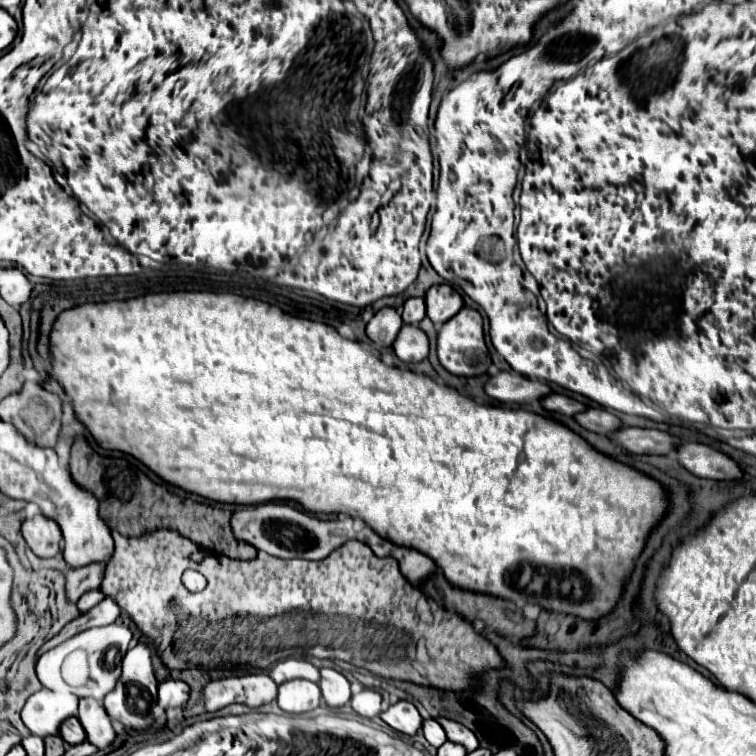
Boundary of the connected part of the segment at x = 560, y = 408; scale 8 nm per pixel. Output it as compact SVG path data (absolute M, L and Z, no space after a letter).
M549 393L541 399L541 405L549 413L561 413L561 415L573 415L573 411L583 411L585 405L559 393Z

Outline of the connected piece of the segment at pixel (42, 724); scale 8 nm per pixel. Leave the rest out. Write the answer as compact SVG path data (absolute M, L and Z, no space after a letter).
M45 687L33 693L21 711L25 727L39 737L59 735L59 725L73 715L77 715L77 697Z

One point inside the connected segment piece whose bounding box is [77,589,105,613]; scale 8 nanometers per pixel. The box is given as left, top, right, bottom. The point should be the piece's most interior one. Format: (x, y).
(92, 597)

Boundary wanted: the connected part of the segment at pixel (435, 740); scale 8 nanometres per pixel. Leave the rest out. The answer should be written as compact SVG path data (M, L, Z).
M427 719L422 724L423 735L433 747L441 747L447 741L445 729L435 721L435 719Z

